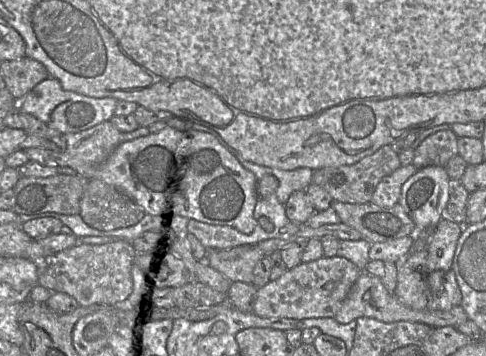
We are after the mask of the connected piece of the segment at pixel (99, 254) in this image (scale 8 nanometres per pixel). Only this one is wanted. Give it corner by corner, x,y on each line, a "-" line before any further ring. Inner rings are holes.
114,240
105,244
77,243
75,246
38,261
38,285
51,292
73,297
79,306
123,304
131,284
134,249
129,241

